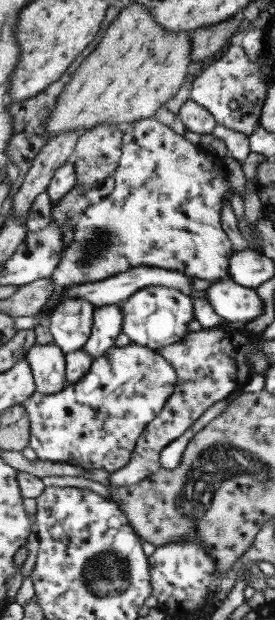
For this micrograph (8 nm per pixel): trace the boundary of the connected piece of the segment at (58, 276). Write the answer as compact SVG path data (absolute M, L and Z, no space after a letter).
M156 117L127 125L125 131L124 153L115 173L116 188L109 197L87 209L52 281L59 288L66 288L104 281L143 266L182 271L191 278L204 280L228 278L235 250L225 227L225 213L233 188L223 159L207 151L203 144L191 143Z

